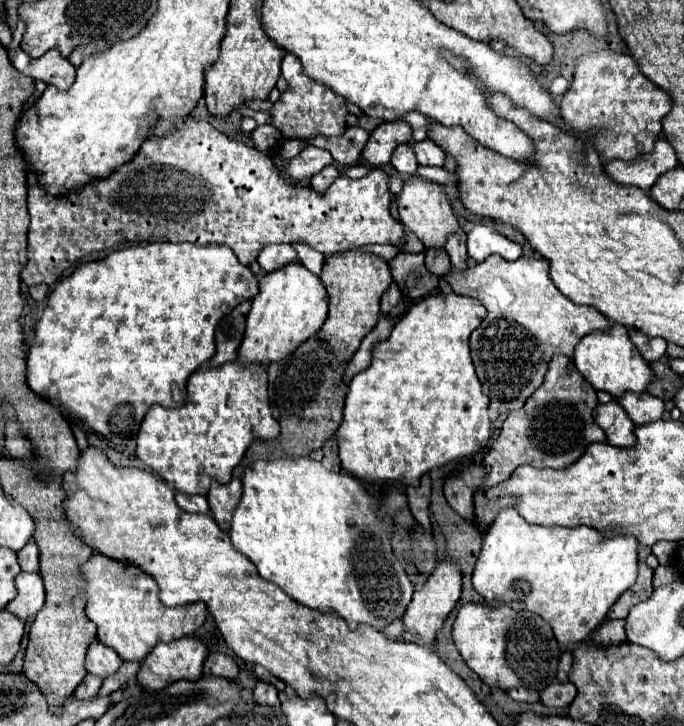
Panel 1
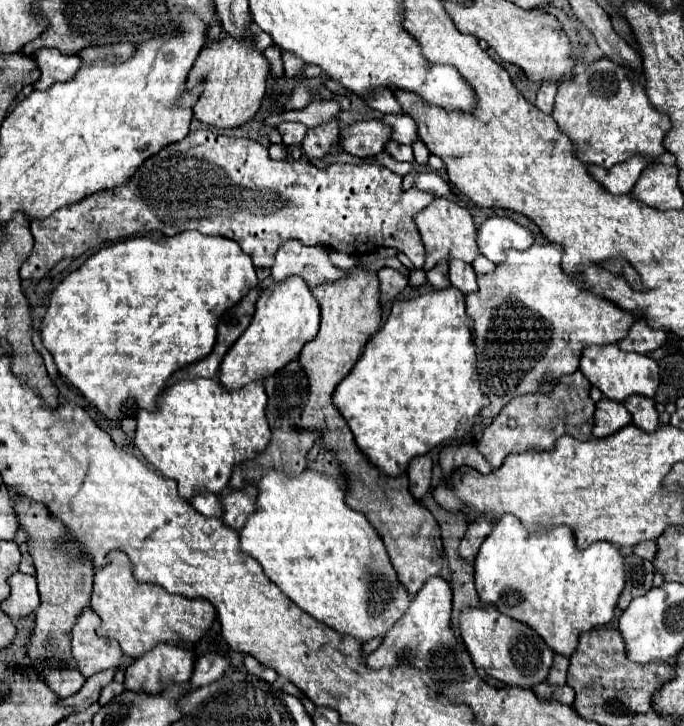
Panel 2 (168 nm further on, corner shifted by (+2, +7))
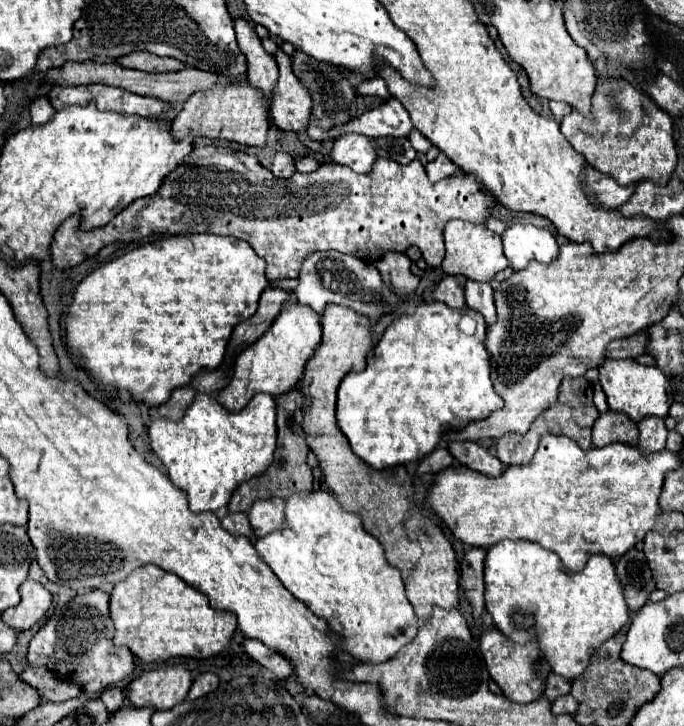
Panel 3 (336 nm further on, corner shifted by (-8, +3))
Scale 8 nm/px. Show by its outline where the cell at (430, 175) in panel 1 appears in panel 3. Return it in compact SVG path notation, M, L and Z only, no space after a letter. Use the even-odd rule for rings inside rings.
M415 129L415 131L411 131L411 137L409 137L409 141L411 141L411 145L417 149L417 151L421 151L421 153L427 153L429 149L431 149L431 143Z

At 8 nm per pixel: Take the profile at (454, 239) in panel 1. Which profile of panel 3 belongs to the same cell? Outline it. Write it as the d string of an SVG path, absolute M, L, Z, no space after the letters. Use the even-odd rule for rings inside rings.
M467 279L465 283L465 301L467 307L479 311L487 323L495 323L495 303L493 303L493 287L485 281Z

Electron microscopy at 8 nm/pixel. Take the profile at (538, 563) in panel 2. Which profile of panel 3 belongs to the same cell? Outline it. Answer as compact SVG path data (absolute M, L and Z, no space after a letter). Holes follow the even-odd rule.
M503 539L489 547L485 559L485 605L501 633L519 643L533 635L553 673L569 679L579 677L589 665L591 653L629 621L623 585L615 575L611 557L593 555L583 571L567 573L557 553L523 539ZM537 563L555 563L549 567L551 577L545 585L543 577L537 583Z

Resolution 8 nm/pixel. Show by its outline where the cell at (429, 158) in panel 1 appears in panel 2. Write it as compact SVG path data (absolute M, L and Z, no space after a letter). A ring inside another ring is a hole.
M389 113L389 115L383 115L381 121L385 121L385 125L391 127L391 139L403 145L411 145L417 139L415 121L407 113L401 113L401 117L397 117L395 113Z

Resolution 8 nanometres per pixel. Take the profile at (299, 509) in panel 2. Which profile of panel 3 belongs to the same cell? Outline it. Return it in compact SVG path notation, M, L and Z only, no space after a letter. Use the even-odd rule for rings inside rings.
M301 491L301 493L293 493L293 495L289 495L289 497L285 499L285 523L287 523L287 525L285 525L283 529L273 531L273 533L269 533L269 535L265 535L265 537L259 537L259 539L255 541L255 549L257 549L259 557L273 569L273 573L279 577L279 581L287 587L287 591L291 591L299 601L303 601L315 615L323 617L323 619L329 623L329 627L343 637L343 651L351 653L353 657L357 657L357 659L361 659L361 661L365 661L365 663L381 663L381 661L391 659L401 647L405 647L405 645L417 635L417 631L419 631L419 621L417 621L417 615L415 615L411 603L409 603L407 597L405 597L405 587L403 587L403 581L401 581L401 573L399 573L397 567L393 567L393 565L387 563L385 551L383 551L381 543L379 543L371 533L367 533L367 531L363 529L361 517L359 517L357 513L345 511L345 509L339 505L339 501L335 499L335 495L329 493L329 491Z

